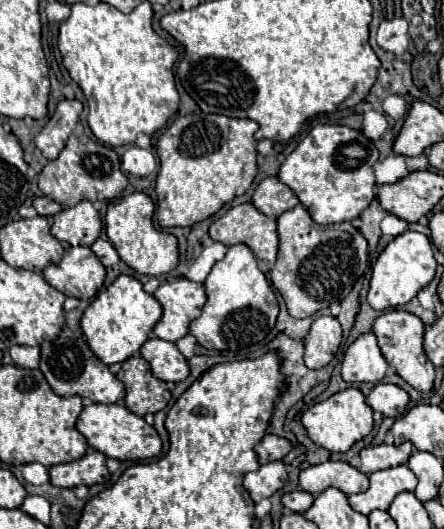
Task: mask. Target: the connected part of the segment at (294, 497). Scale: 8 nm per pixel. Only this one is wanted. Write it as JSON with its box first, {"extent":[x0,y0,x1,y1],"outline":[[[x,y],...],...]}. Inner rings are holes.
{"extent":[282,489,314,513],"outline":[[[302,489],[286,493],[282,497],[282,505],[286,509],[290,509],[292,513],[304,513],[304,511],[308,511],[308,507],[312,507],[312,503],[314,503],[314,497]]]}

